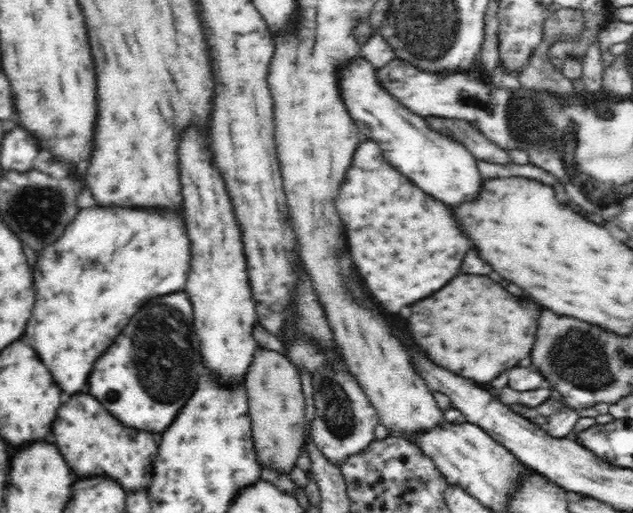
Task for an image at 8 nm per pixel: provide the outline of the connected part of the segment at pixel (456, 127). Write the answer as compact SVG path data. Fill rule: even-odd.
M429 116L426 121L429 129L462 144L471 151L477 160L485 160L485 162L492 162L493 164L512 163L508 149L497 147L479 131L479 128L471 125L470 122L455 118L437 118L436 116Z

